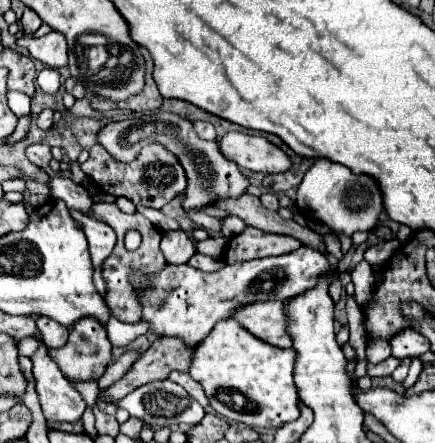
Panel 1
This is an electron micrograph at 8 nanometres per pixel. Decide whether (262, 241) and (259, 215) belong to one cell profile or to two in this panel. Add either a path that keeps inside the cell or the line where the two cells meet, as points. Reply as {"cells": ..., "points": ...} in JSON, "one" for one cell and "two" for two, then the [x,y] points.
{"cells":"two","points":[[246,225],[254,226],[259,228],[259,230],[273,234],[292,236],[294,239],[300,240],[302,245]]}

